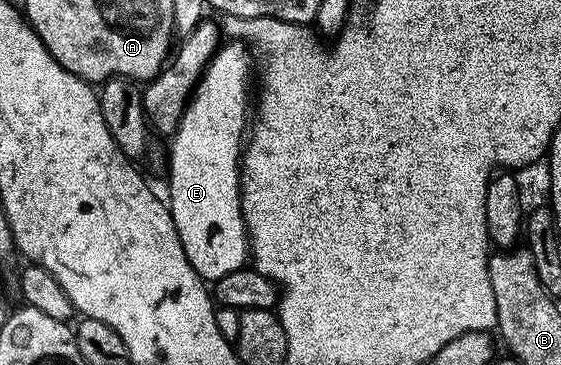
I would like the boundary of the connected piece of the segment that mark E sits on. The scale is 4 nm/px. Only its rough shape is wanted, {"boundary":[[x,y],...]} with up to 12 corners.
{"boundary":[[223,44],[169,138],[168,208],[207,283],[250,255],[252,53]]}

